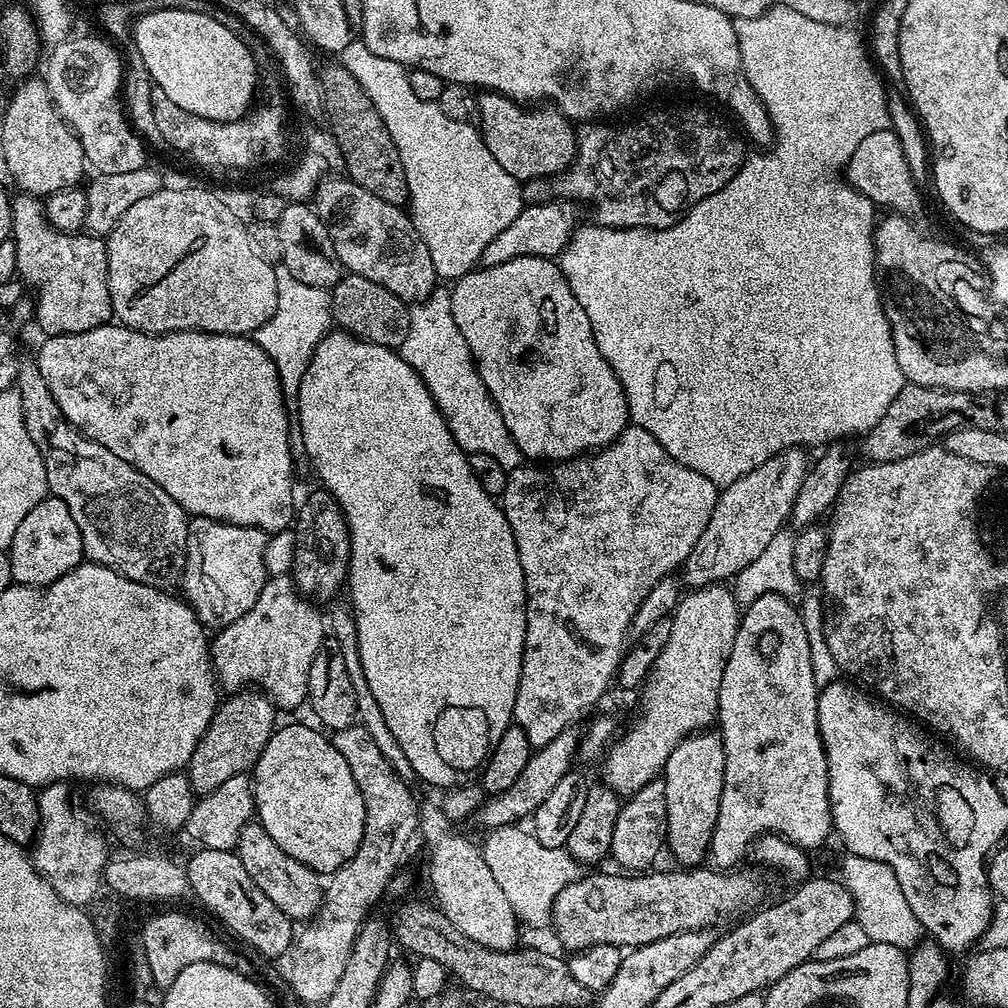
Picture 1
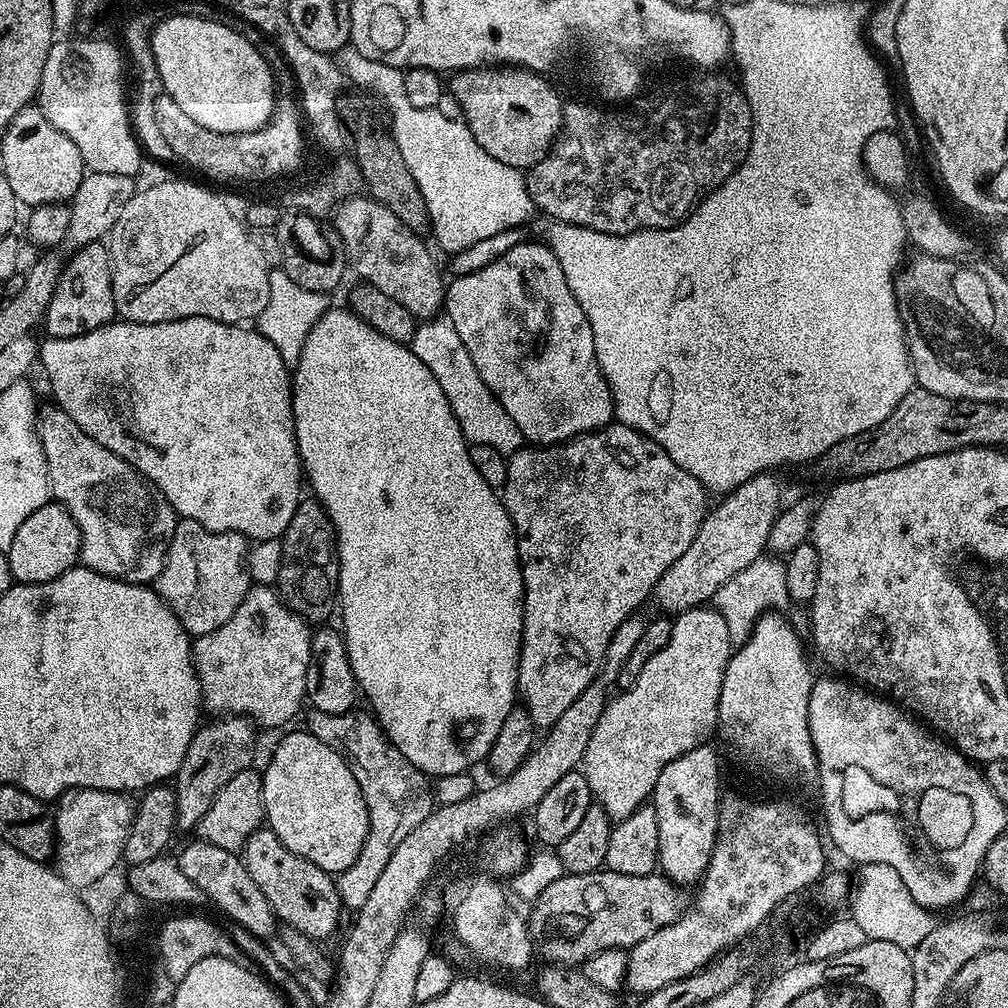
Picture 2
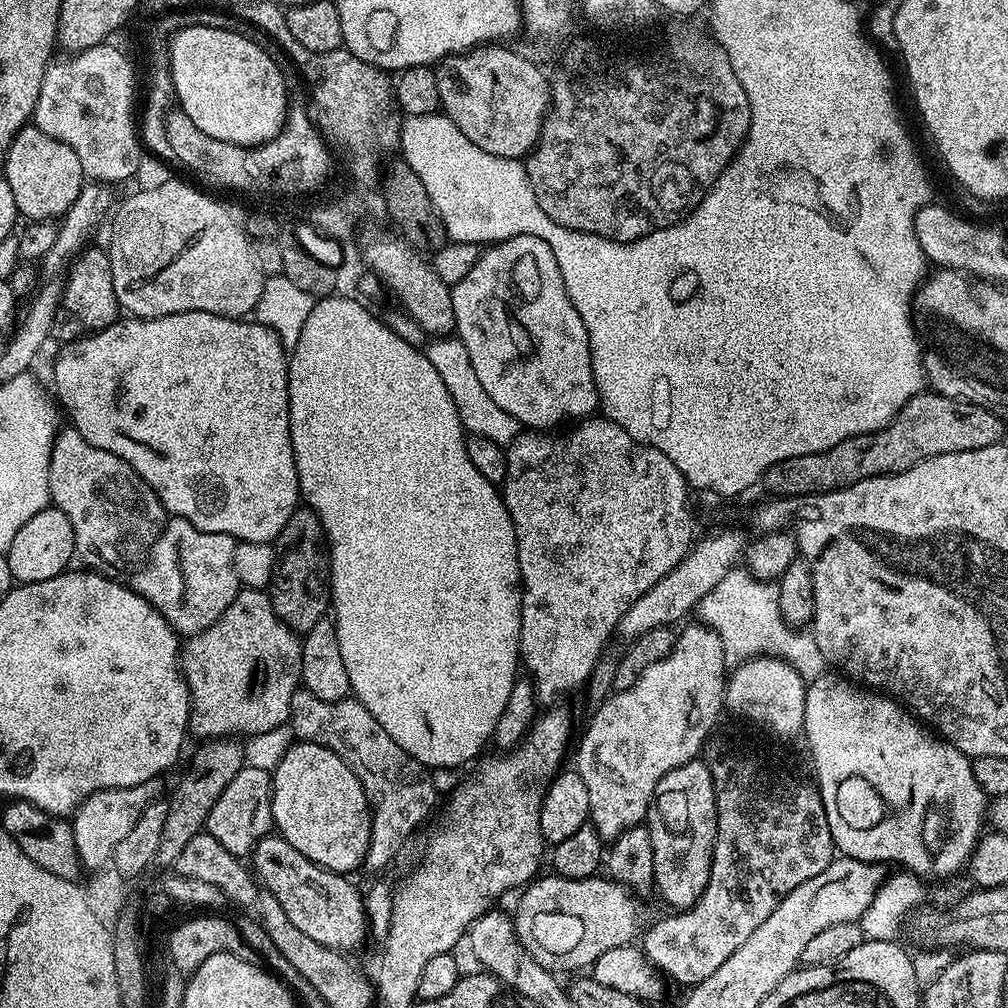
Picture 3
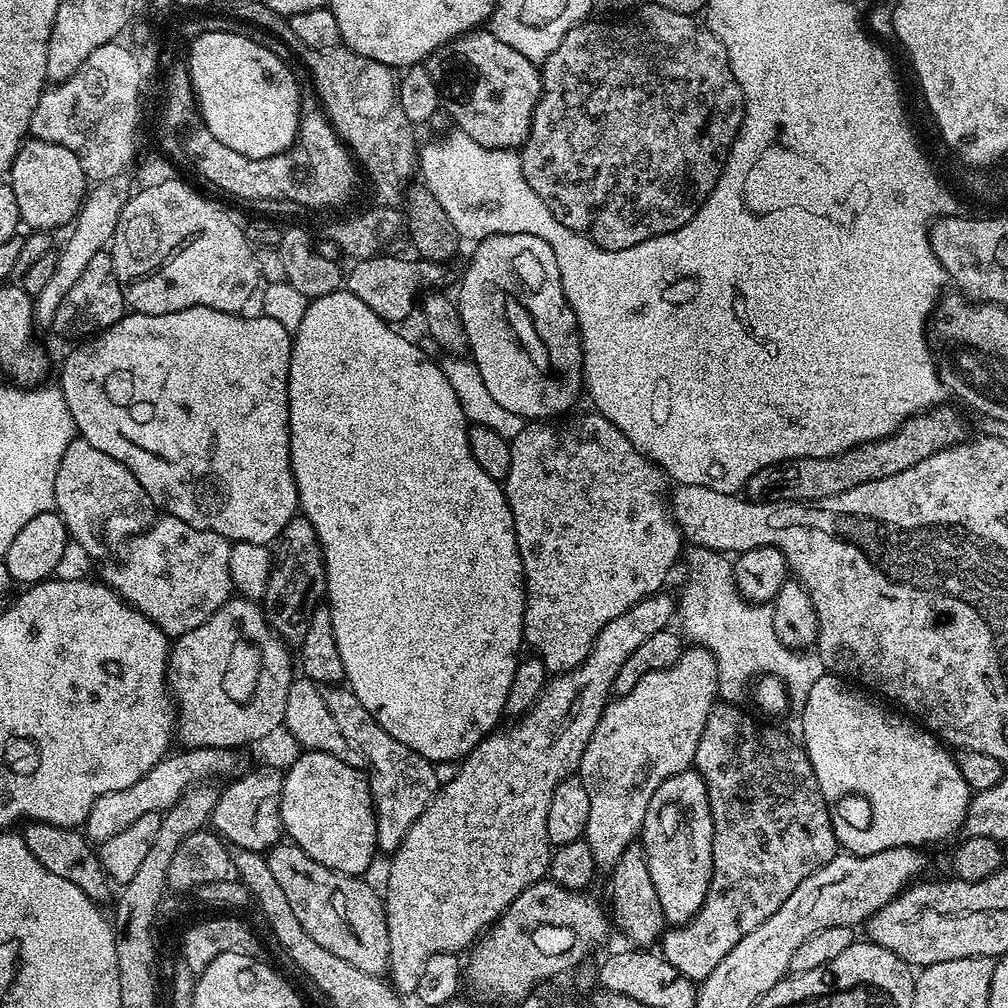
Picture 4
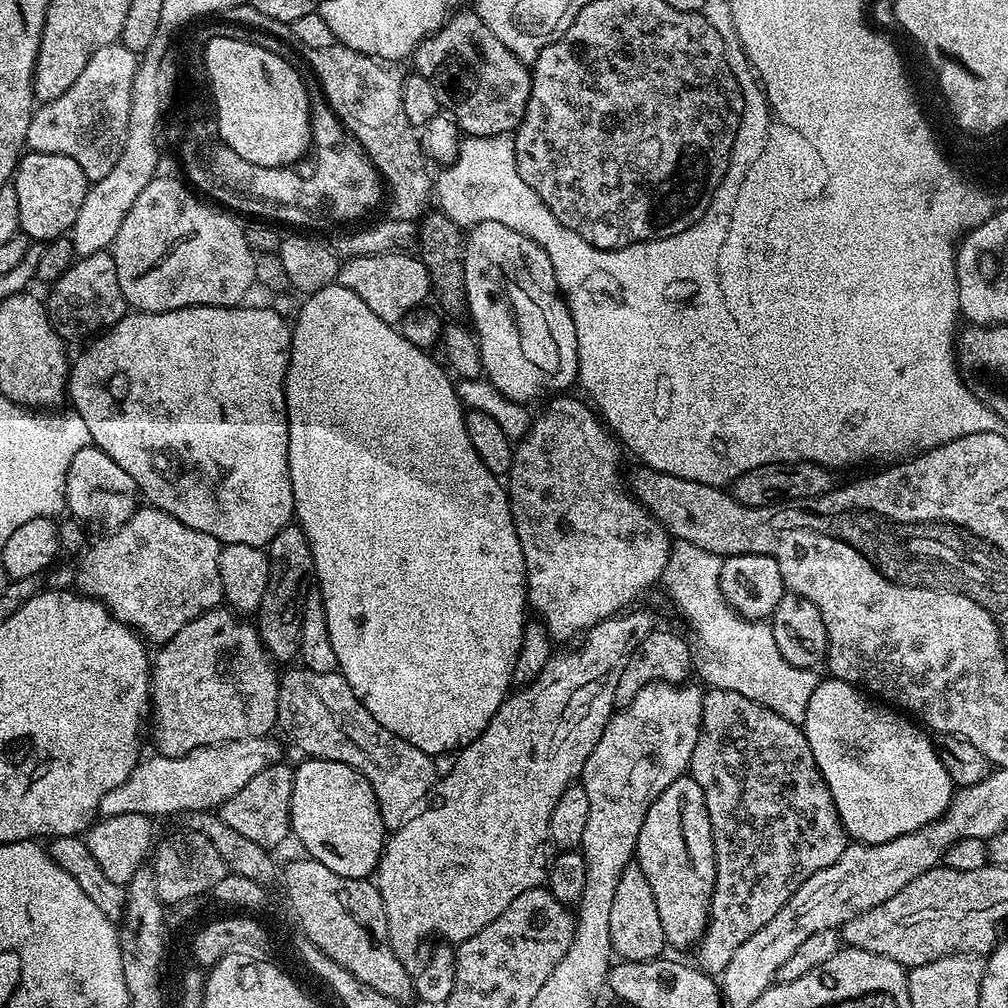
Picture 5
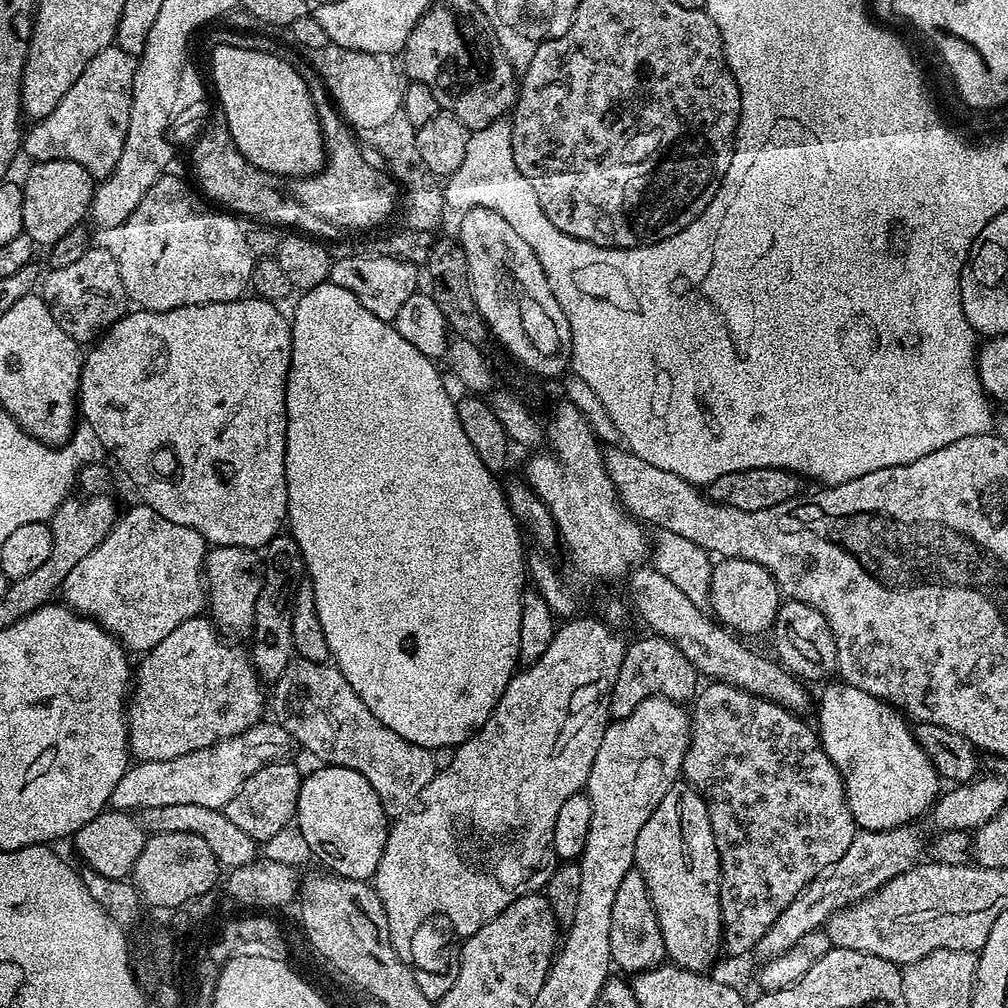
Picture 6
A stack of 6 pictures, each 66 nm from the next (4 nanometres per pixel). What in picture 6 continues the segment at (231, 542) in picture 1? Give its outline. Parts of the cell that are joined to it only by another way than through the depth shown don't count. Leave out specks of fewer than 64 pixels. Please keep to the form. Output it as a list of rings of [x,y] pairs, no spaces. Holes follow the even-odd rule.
[[[143,502],[137,503],[137,508],[123,513],[110,534],[66,574],[63,603],[102,625],[129,653],[149,652],[182,622],[205,611],[204,557],[209,551],[198,530],[178,526]]]

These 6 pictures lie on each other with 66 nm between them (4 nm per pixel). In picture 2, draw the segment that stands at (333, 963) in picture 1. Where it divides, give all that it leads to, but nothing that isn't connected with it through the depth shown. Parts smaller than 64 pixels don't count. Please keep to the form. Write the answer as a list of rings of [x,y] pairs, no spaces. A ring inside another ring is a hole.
[[[353,710],[346,714],[322,714],[309,711],[307,731],[318,738],[318,742],[326,742],[330,750],[344,757],[352,765],[354,778],[358,778],[358,786],[362,790],[362,798],[366,798],[368,811],[368,833],[366,842],[362,842],[362,850],[358,858],[354,858],[354,866],[335,877],[336,894],[340,897],[345,909],[355,910],[366,902],[370,890],[378,883],[382,869],[390,863],[394,850],[401,844],[402,838],[431,814],[434,807],[434,788],[429,777],[417,768],[397,750],[379,724],[367,711]]]

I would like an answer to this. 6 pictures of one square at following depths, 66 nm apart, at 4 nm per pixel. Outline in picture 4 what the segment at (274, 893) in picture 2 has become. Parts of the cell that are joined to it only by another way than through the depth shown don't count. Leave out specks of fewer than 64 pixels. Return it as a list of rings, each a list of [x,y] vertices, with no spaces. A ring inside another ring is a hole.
[[[291,842],[275,844],[267,858],[274,878],[278,878],[278,886],[282,886],[286,894],[290,910],[294,910],[294,918],[298,918],[302,930],[306,930],[318,946],[330,950],[330,954],[342,958],[342,962],[366,970],[366,974],[387,973],[388,927],[384,901],[381,893],[367,884],[367,879],[330,870],[322,866],[322,862],[314,862],[314,858]]]

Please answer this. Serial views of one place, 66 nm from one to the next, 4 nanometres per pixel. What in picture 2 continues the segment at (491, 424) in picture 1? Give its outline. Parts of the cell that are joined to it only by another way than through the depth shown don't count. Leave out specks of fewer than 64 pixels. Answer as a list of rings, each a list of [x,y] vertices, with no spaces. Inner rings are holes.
[[[446,318],[423,321],[412,335],[410,347],[423,365],[430,368],[430,374],[438,378],[438,386],[442,386],[442,394],[446,394],[446,402],[450,402],[450,410],[469,445],[490,446],[505,458],[520,451],[525,443],[523,434],[514,426],[514,418],[502,410],[502,402],[498,402],[486,382],[482,382],[478,366],[474,366],[462,338],[458,338],[458,330],[454,330],[450,321]]]

